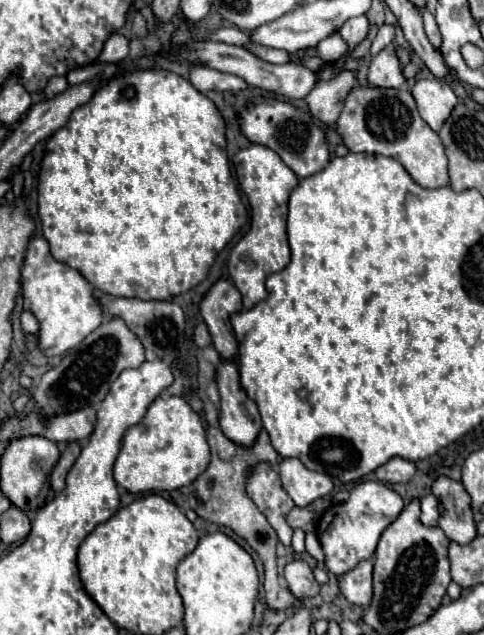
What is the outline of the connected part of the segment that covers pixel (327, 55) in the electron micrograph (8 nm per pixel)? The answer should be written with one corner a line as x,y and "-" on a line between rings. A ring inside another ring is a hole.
333,33
329,37
325,37
323,41
319,41
317,47
313,49
307,49
305,55
307,57
319,57
327,63
335,63
337,59
341,59
345,53
347,53
347,43
343,41
343,37
339,37
339,33

